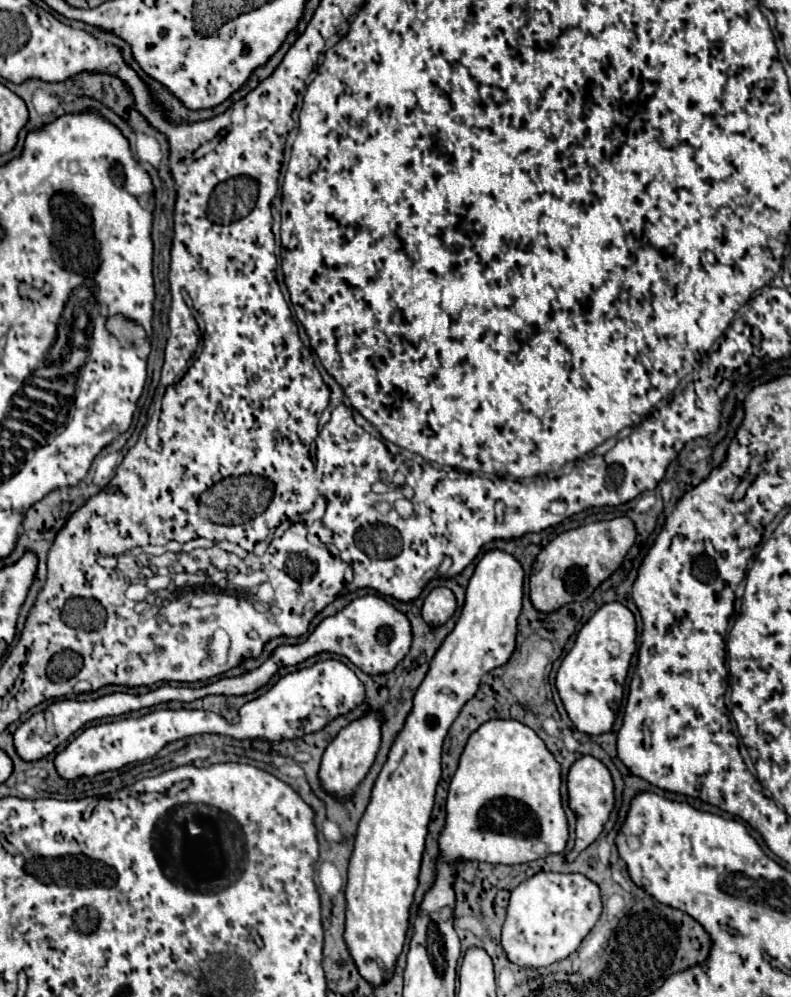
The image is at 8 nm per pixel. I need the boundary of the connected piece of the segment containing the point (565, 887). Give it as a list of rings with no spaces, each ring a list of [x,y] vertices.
[[[536,873],[510,895],[502,947],[510,961],[522,967],[546,967],[578,949],[602,913],[598,885],[580,873]]]

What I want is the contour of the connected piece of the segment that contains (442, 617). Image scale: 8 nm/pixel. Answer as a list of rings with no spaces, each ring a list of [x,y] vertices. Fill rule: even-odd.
[[[436,587],[430,591],[430,595],[424,599],[422,607],[422,619],[430,627],[444,625],[456,611],[456,597],[446,587]]]

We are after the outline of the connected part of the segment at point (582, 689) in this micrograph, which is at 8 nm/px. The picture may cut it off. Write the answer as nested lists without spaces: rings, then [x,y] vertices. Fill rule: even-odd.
[[[622,603],[602,605],[580,629],[574,647],[564,657],[556,675],[556,689],[578,731],[586,735],[602,735],[612,729],[634,651],[636,623],[632,611]]]

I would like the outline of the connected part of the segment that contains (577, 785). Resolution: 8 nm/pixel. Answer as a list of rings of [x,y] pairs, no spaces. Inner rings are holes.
[[[582,755],[572,763],[566,777],[566,787],[568,787],[568,807],[576,815],[575,847],[566,854],[566,861],[572,862],[581,851],[598,839],[600,831],[604,829],[604,823],[608,821],[610,811],[614,809],[614,783],[612,783],[610,771],[604,767],[602,761],[598,761],[592,755]]]

